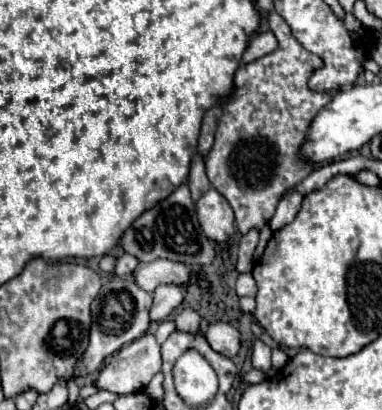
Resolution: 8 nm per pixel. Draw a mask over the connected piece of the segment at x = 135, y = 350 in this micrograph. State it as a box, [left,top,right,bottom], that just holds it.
[96,333,160,393]

